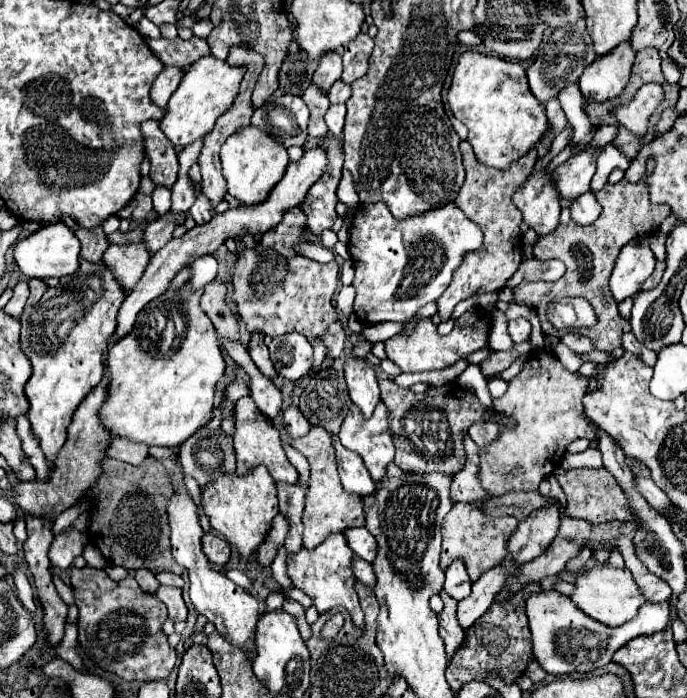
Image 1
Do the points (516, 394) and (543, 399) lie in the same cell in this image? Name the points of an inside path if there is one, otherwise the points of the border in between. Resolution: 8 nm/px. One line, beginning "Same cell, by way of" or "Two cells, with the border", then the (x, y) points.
Same cell, by way of (530, 395)

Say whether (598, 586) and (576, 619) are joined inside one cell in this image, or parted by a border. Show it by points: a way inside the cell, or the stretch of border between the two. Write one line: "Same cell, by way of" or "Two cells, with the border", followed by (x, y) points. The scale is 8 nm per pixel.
Two cells, with the border (571, 598), (571, 601), (574, 601), (579, 609), (582, 609), (595, 621), (604, 623), (609, 627), (619, 627), (620, 625)

